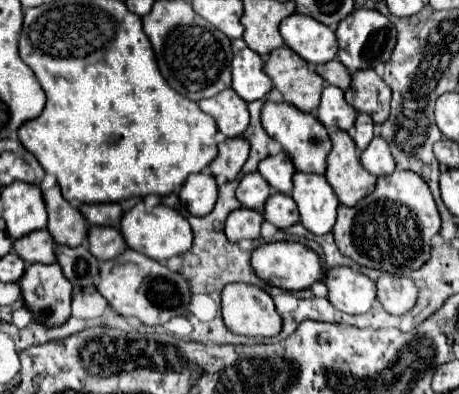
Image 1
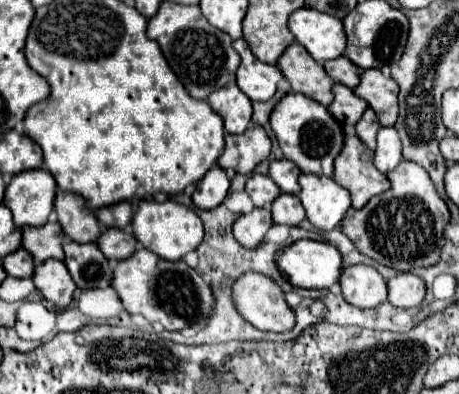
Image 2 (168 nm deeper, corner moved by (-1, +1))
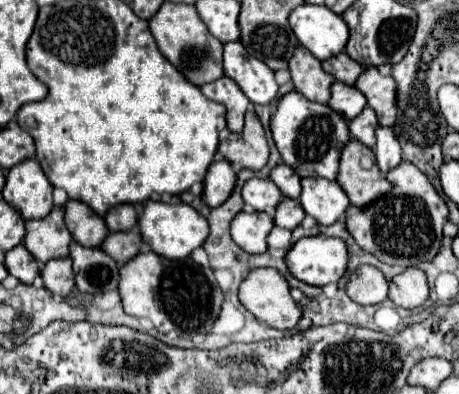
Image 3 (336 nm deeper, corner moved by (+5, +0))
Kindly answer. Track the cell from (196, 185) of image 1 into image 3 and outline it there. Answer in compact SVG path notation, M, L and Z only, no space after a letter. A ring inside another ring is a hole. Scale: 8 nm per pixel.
M220 160L220 162L212 162L210 168L208 168L208 174L202 182L202 200L216 208L220 206L224 200L228 200L232 188L236 186L236 174L234 170L230 168L230 164L226 160Z

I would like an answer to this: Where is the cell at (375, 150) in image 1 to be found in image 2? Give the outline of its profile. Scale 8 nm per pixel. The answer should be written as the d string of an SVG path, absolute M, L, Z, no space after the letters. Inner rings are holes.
M382 127L378 131L378 147L374 155L374 165L378 171L388 173L392 171L402 159L402 147L400 137L394 127Z

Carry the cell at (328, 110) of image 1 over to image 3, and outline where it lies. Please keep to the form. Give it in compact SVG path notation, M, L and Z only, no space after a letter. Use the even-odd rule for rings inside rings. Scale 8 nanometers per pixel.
M334 82L332 98L330 98L328 106L334 108L336 112L340 112L346 120L352 120L366 108L366 98L354 86L348 86L344 82Z

